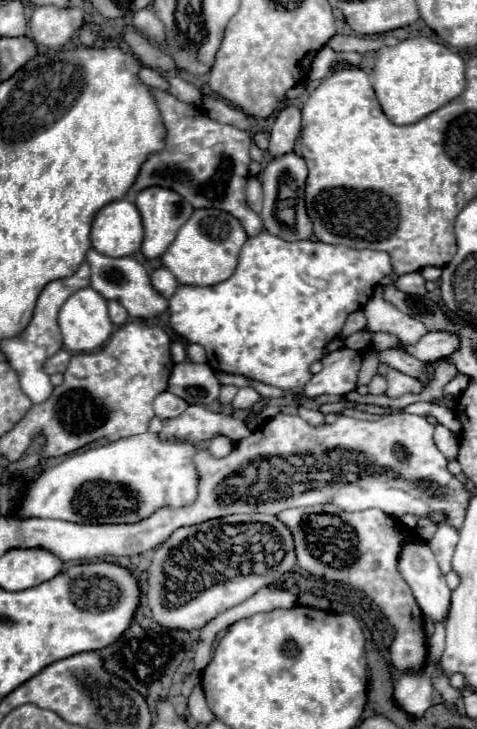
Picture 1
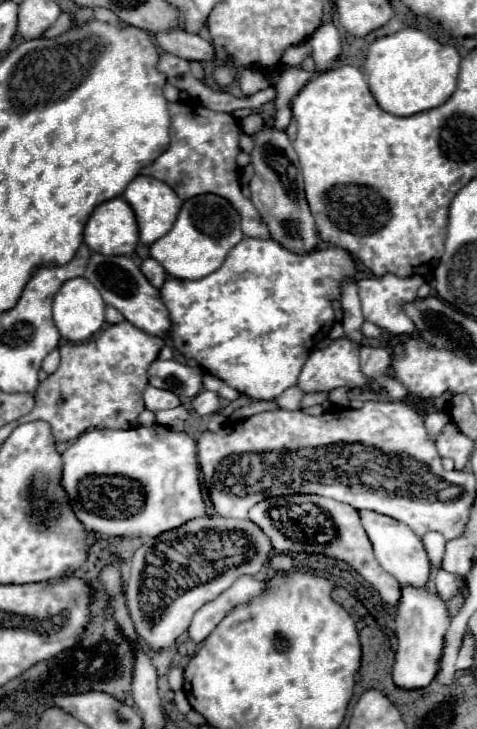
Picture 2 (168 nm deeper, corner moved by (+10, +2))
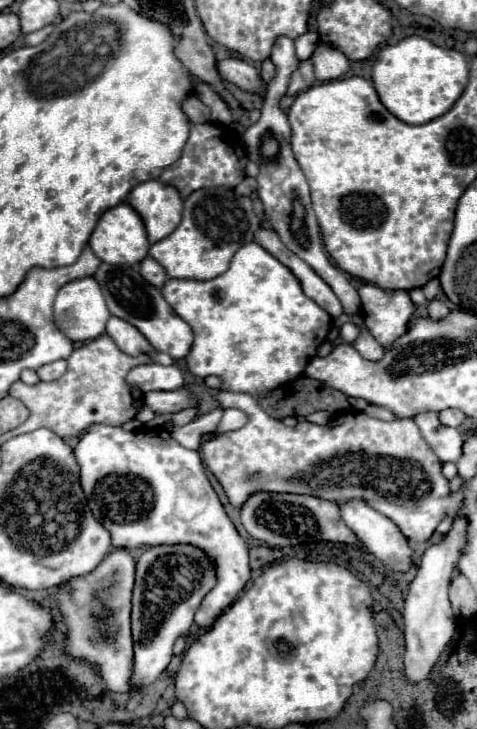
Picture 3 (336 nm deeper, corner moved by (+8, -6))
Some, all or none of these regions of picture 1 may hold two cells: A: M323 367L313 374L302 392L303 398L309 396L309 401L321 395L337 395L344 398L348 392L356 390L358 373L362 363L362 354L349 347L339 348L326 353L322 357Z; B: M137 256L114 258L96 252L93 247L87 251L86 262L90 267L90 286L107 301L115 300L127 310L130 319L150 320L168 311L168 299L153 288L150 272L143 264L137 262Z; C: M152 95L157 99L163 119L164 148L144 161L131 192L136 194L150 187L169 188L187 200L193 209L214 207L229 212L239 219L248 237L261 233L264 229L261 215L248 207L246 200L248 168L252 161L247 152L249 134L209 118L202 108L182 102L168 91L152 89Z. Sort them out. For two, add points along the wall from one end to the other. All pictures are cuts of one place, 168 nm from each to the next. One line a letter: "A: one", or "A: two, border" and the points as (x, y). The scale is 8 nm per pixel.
A: one
B: one
C: one

